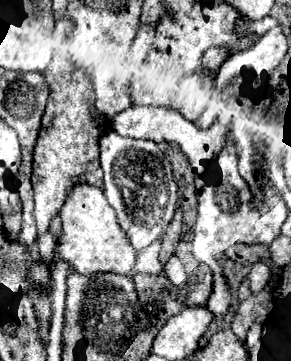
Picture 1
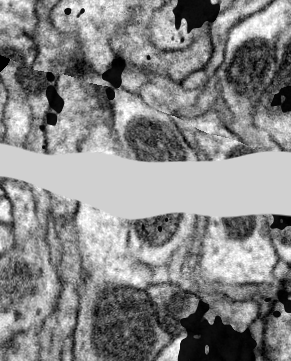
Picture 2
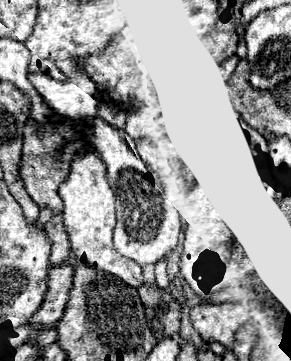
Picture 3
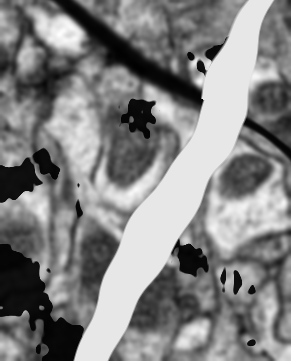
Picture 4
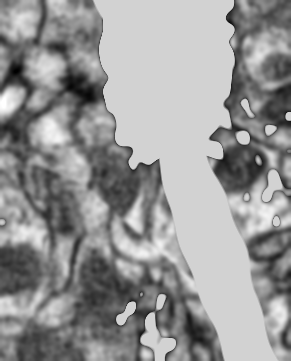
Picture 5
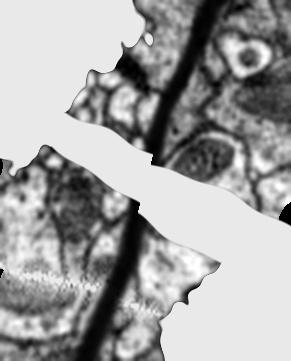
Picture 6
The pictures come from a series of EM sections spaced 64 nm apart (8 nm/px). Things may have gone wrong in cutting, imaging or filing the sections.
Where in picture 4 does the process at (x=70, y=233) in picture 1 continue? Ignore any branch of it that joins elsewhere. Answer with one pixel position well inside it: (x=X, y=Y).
(x=73, y=134)

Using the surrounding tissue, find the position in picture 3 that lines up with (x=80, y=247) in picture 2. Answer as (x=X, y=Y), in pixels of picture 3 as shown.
(x=67, y=245)

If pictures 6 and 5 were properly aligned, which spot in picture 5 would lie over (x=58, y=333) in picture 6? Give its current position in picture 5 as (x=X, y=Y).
(x=31, y=315)

